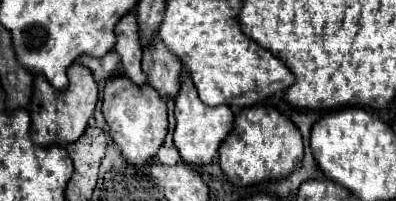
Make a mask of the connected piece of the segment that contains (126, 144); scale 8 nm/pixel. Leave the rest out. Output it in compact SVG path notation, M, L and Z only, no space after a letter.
M124 75L112 77L108 79L102 93L102 113L110 127L110 135L114 143L120 147L128 163L144 165L154 159L156 151L164 143L166 129L168 129L166 101L156 93L156 89L152 91L146 83L138 87L132 81L128 81L128 77Z

